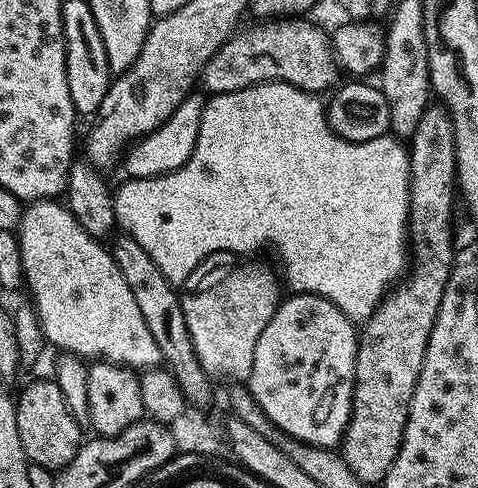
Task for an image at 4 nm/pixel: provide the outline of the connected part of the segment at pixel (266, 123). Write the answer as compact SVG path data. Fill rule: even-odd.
M260 82L258 84L252 84L249 88L244 90L234 90L232 94L221 94L218 97L211 96L206 99L206 106L203 110L203 119L200 121L199 138L196 140L196 146L192 150L191 158L185 163L179 170L175 170L171 173L162 174L155 178L131 178L127 180L123 187L114 191L114 203L115 203L115 220L121 227L124 226L126 233L130 237L137 240L137 244L141 244L141 248L145 248L145 252L149 252L149 256L153 260L153 264L157 264L157 268L161 268L161 272L166 278L171 281L172 286L179 288L181 284L206 260L210 254L215 254L218 250L232 250L235 254L247 254L250 250L259 250L262 246L275 246L275 250L279 253L279 258L283 261L283 270L287 273L287 282L292 287L292 291L301 294L319 294L323 298L329 299L338 310L347 318L350 318L352 322L356 324L366 323L371 314L380 302L383 301L383 295L391 289L393 283L404 273L405 267L409 262L409 207L411 204L411 159L409 157L409 150L406 145L403 146L402 141L396 140L391 136L378 136L373 139L369 139L367 142L348 142L344 138L340 138L335 134L334 130L327 125L327 116L325 113L324 103L319 103L314 93L306 90L299 90L296 86L291 86L287 82Z

